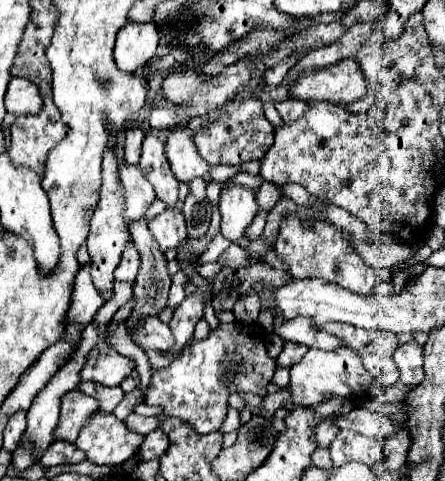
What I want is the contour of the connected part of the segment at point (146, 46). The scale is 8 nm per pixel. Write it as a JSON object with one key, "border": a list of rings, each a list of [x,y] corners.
{"border":[[[128,22],[116,36],[114,60],[124,72],[144,66],[158,48],[158,28],[154,22]]]}

